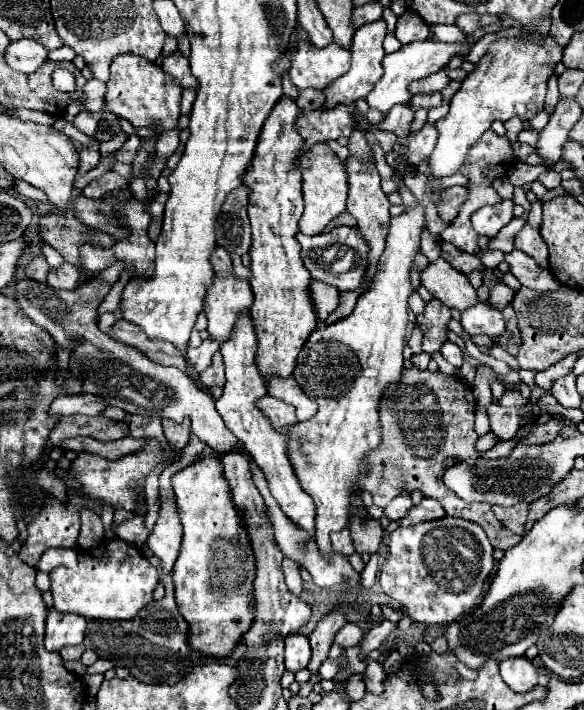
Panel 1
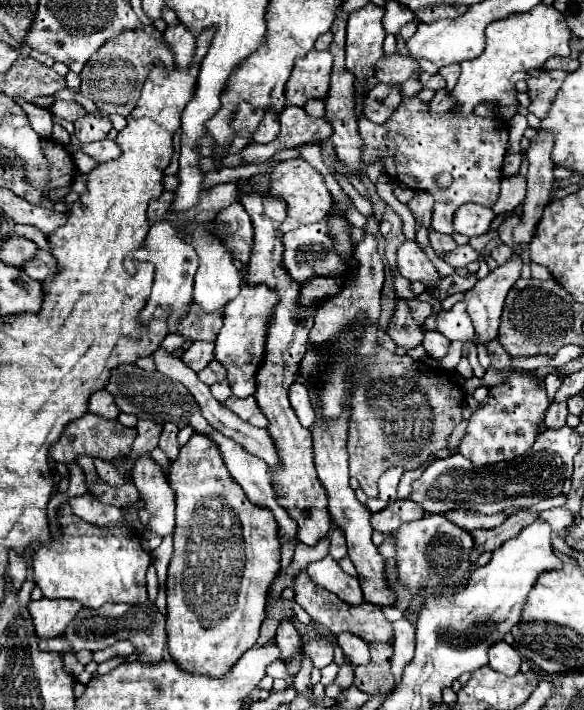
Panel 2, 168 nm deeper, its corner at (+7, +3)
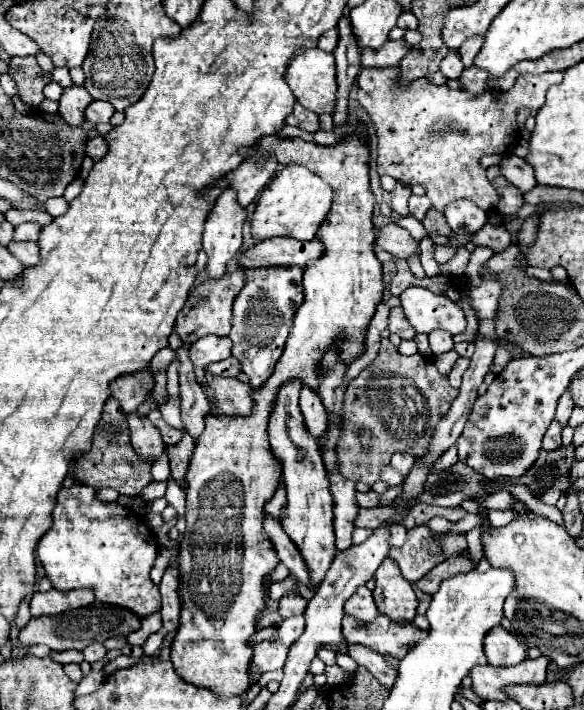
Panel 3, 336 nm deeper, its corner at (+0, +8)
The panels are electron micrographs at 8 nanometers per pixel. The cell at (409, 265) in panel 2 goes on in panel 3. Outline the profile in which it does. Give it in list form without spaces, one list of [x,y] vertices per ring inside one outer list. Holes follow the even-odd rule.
[[[387,224],[383,226],[379,232],[377,232],[377,240],[375,240],[383,250],[387,250],[389,254],[397,256],[397,258],[403,258],[403,260],[409,260],[411,256],[417,256],[419,252],[419,242],[413,240],[413,236],[397,226],[397,224]]]

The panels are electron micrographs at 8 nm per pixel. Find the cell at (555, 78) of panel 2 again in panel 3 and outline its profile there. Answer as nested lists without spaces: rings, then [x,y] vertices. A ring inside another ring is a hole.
[[[363,68],[357,78],[357,100],[369,114],[375,134],[377,134],[377,172],[397,178],[409,186],[421,184],[433,206],[443,212],[447,204],[455,200],[471,200],[483,210],[493,210],[499,204],[499,194],[493,184],[485,176],[485,168],[481,166],[481,156],[485,154],[505,154],[515,136],[517,136],[517,120],[515,112],[521,106],[541,108],[545,102],[545,92],[553,84],[563,82],[563,72],[547,72],[547,74],[521,74],[515,86],[507,92],[485,92],[479,98],[473,98],[465,90],[451,90],[447,86],[429,84],[425,78],[411,82],[405,90],[395,84],[395,76],[399,76],[399,68]]]

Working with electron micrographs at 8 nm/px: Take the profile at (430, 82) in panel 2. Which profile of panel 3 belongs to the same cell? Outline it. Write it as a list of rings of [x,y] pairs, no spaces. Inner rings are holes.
[[[449,52],[443,60],[441,60],[441,66],[439,66],[439,70],[443,72],[443,76],[447,76],[447,78],[459,78],[461,76],[461,72],[463,72],[463,62],[461,62],[461,58],[459,58],[459,54],[457,52]]]

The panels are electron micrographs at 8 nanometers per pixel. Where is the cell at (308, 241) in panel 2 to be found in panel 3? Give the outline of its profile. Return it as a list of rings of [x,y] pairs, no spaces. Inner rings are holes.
[[[289,236],[267,238],[241,254],[241,266],[247,268],[305,268],[311,260],[319,260],[323,256],[323,242],[319,238],[313,240],[295,240]]]

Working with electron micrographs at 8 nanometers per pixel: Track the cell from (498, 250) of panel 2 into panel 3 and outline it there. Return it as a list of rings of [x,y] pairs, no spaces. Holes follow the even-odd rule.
[[[485,224],[477,234],[473,234],[471,238],[477,246],[487,246],[493,252],[501,252],[507,246],[511,246],[511,234],[505,226],[491,226]]]

